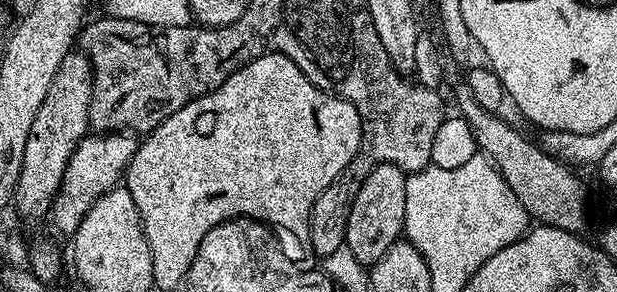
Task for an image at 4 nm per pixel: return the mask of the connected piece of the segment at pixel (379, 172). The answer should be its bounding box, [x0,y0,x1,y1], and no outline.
[345,162,407,268]

